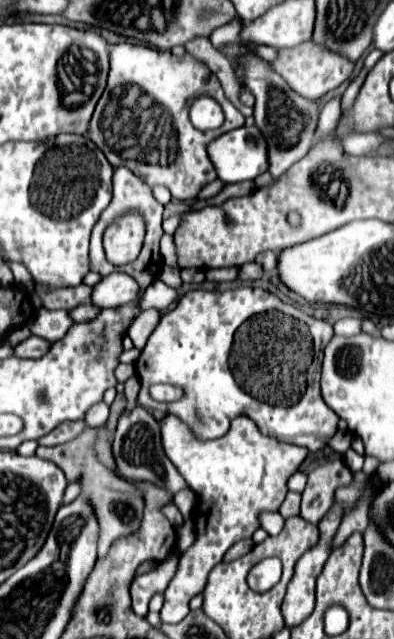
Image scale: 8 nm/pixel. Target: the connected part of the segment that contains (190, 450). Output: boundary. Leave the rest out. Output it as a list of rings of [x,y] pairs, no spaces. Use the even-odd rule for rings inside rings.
[[[166,415],[162,421],[162,445],[168,459],[178,467],[188,487],[198,495],[197,519],[194,519],[196,541],[180,555],[176,575],[164,591],[164,607],[160,611],[164,623],[178,623],[188,615],[188,603],[204,591],[208,573],[218,565],[236,541],[252,537],[260,527],[260,511],[278,511],[288,489],[286,481],[298,471],[308,455],[308,449],[270,439],[260,433],[256,423],[246,415],[232,419],[230,431],[220,439],[200,441],[188,425],[176,415]]]

